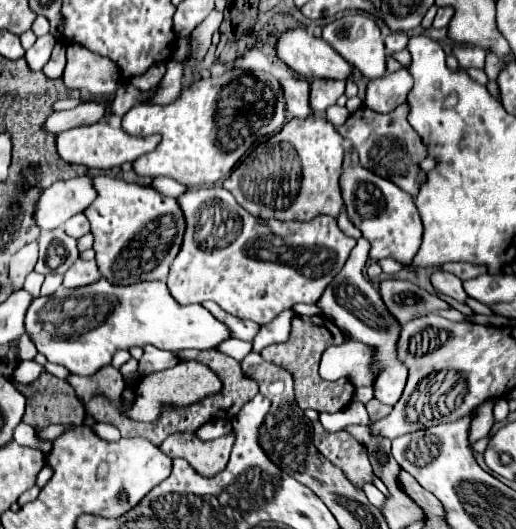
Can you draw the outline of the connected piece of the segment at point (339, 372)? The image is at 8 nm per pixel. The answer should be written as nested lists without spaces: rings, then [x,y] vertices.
[[[347,339],[341,345],[331,345],[325,349],[319,375],[327,381],[347,377],[355,387],[372,386],[377,377],[373,369],[375,355],[375,347]]]

